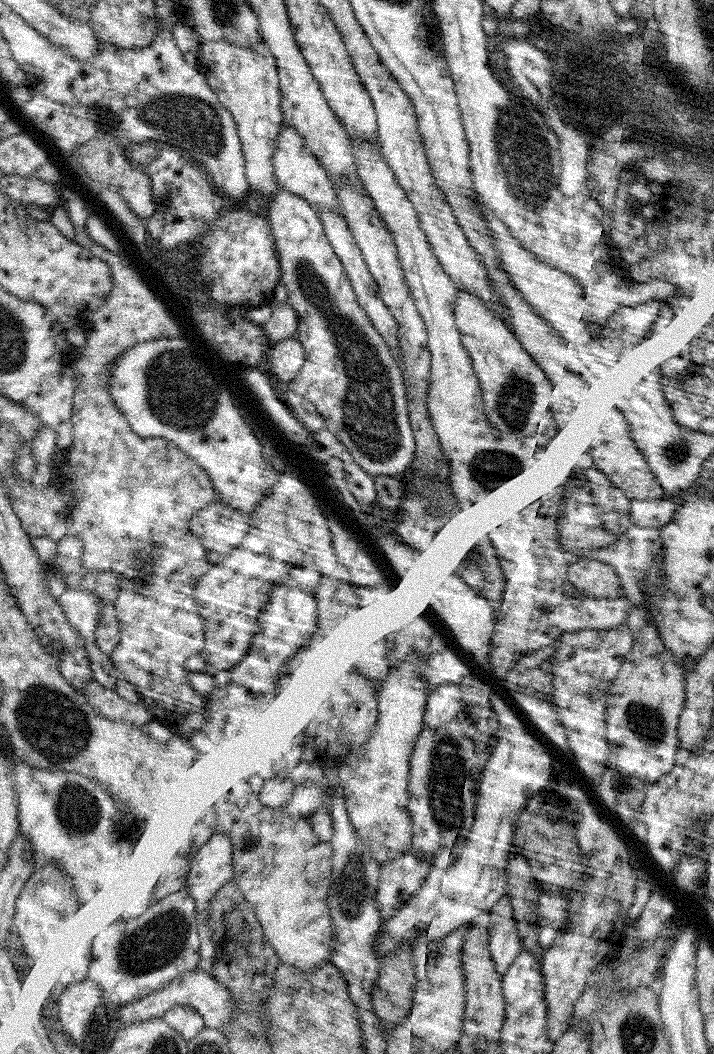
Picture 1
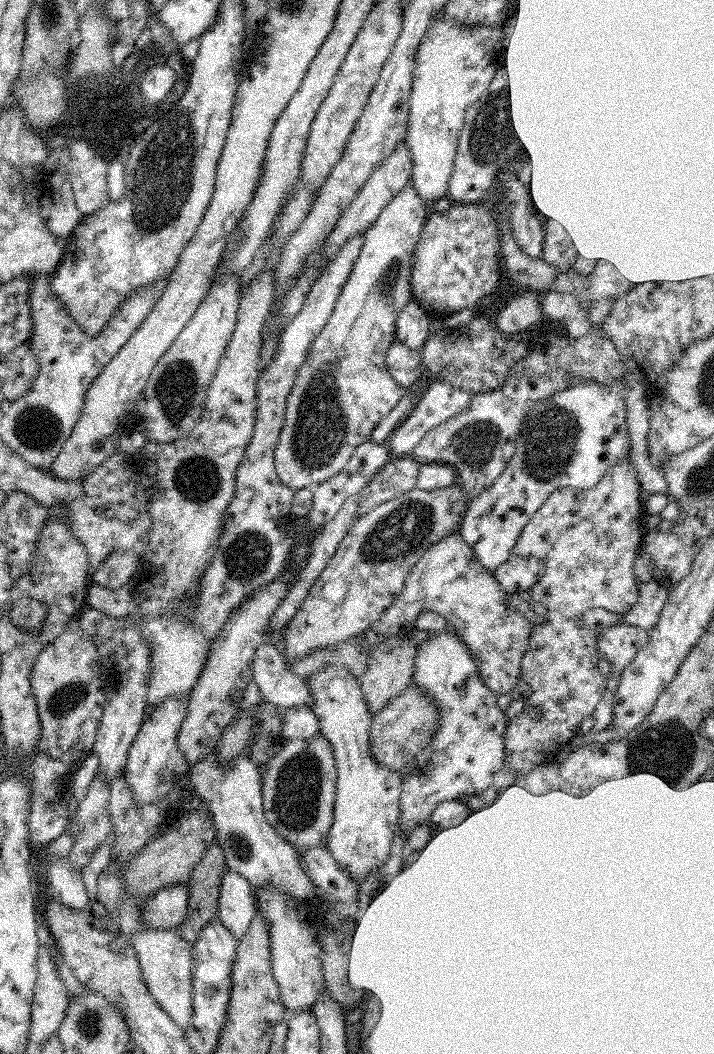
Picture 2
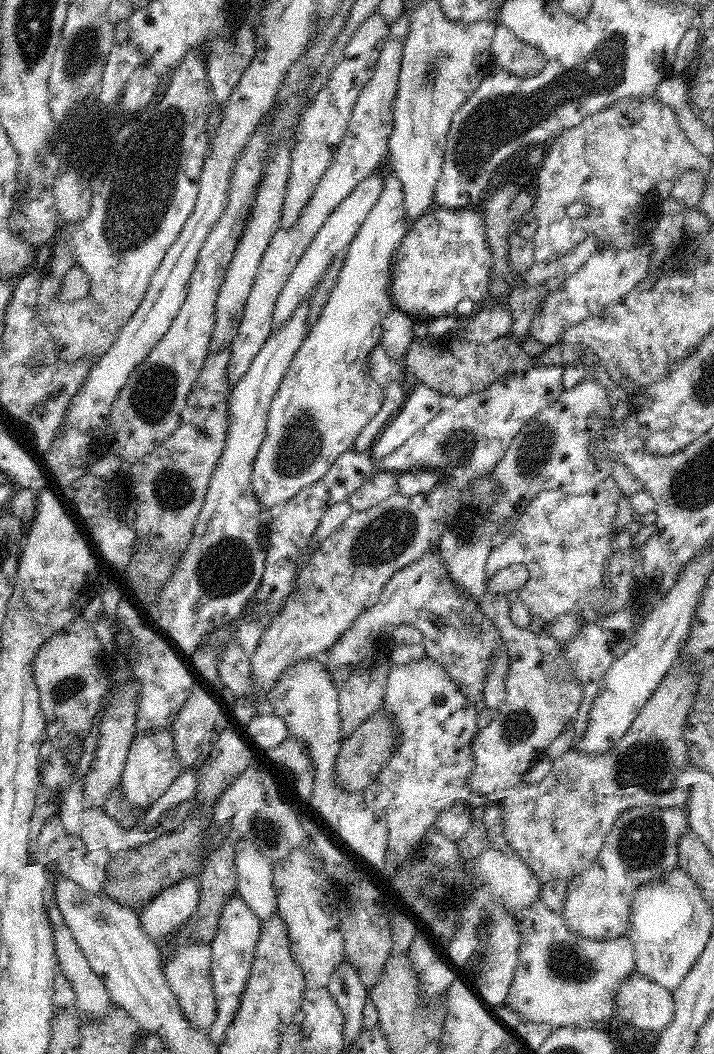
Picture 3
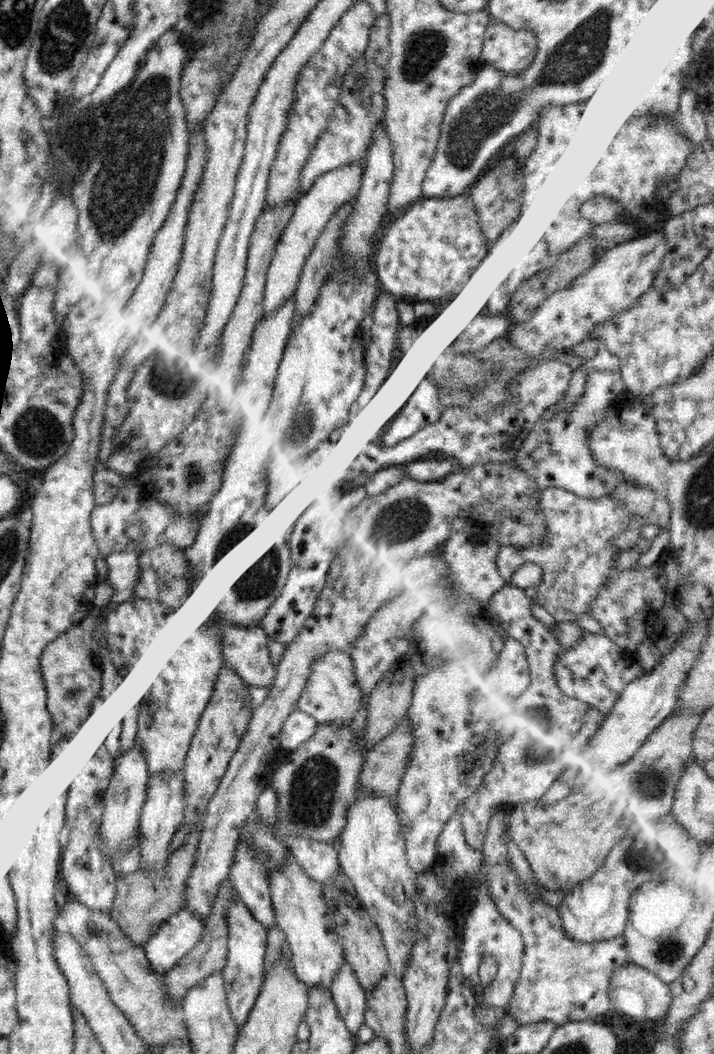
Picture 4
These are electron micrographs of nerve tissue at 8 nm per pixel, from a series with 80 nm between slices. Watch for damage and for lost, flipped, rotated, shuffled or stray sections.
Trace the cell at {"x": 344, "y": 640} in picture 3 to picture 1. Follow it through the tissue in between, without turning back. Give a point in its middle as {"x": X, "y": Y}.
{"x": 287, "y": 528}

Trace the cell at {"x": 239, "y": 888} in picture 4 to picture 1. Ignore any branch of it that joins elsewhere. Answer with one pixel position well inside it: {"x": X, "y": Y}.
{"x": 504, "y": 945}

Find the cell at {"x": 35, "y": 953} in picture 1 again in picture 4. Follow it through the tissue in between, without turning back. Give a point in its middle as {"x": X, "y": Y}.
{"x": 672, "y": 912}

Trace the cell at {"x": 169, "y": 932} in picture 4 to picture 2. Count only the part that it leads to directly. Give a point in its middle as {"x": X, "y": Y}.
{"x": 169, "y": 908}

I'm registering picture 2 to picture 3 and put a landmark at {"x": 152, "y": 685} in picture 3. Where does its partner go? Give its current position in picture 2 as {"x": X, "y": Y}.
{"x": 148, "y": 695}

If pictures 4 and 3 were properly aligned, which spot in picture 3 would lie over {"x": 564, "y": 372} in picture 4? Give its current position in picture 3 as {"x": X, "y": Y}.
{"x": 555, "y": 375}

